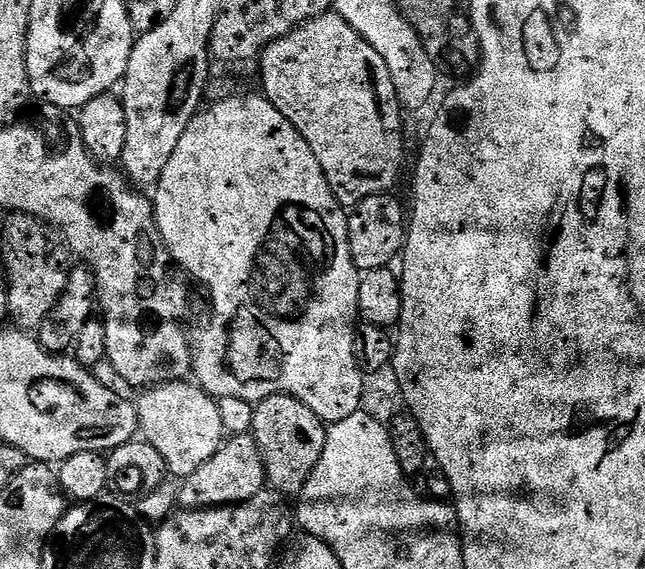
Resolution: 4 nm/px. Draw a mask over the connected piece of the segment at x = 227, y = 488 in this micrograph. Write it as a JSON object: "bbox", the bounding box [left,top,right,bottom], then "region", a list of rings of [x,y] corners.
{"bbox":[178,435,266,510],"region":[[[251,435],[232,436],[225,439],[220,448],[210,458],[210,462],[202,462],[194,474],[183,477],[178,484],[178,504],[184,510],[199,510],[201,508],[226,508],[229,504],[245,504],[253,500],[265,491],[266,477],[264,475],[264,464],[261,462],[260,451],[256,447],[256,441]]]}

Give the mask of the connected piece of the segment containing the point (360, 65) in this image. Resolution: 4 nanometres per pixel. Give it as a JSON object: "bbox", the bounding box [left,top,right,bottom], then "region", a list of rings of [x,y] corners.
{"bbox":[258,14,404,206],"region":[[[325,14],[299,24],[290,34],[263,49],[258,57],[259,64],[264,99],[280,111],[282,118],[286,118],[310,146],[341,205],[355,206],[371,196],[393,191],[400,176],[400,163],[404,160],[404,136],[400,133],[402,108],[396,101],[394,86],[382,58],[342,17]]]}

